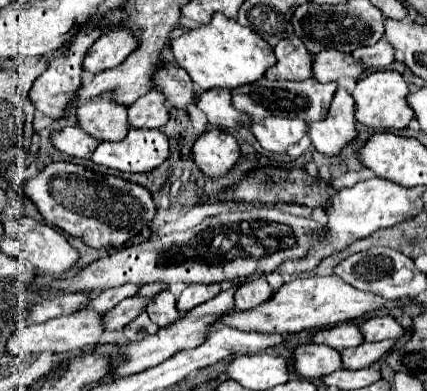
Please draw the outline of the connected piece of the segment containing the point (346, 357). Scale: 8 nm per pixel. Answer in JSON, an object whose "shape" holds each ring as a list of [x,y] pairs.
{"shape":[[[375,341],[375,343],[361,343],[357,347],[349,347],[341,351],[341,361],[345,369],[363,369],[379,361],[385,353],[391,351],[395,341]]]}

